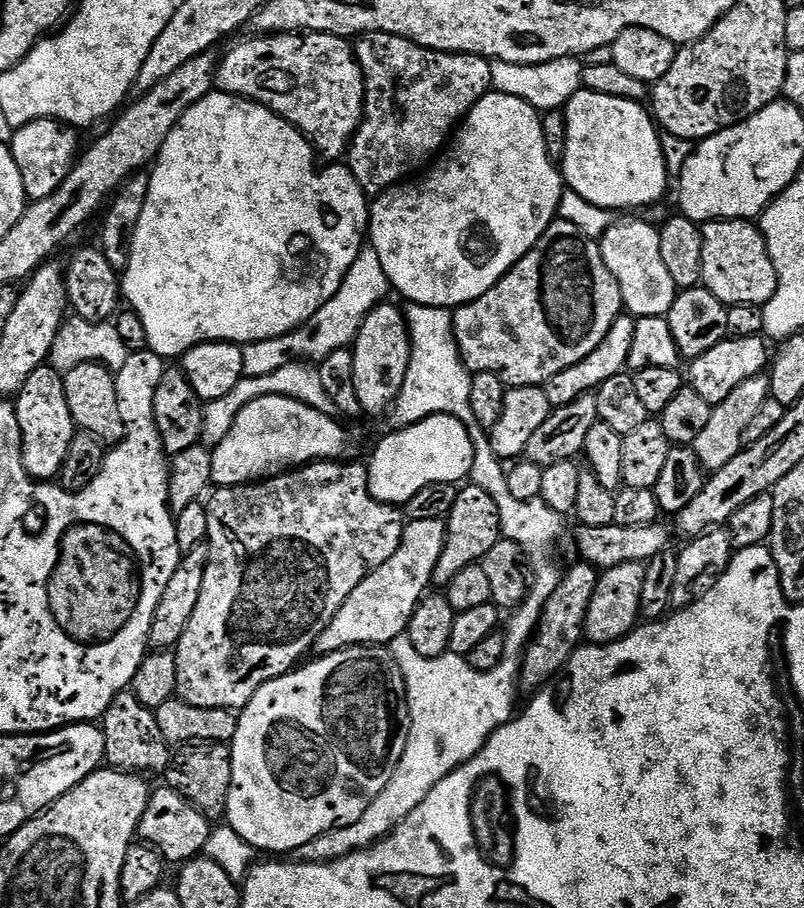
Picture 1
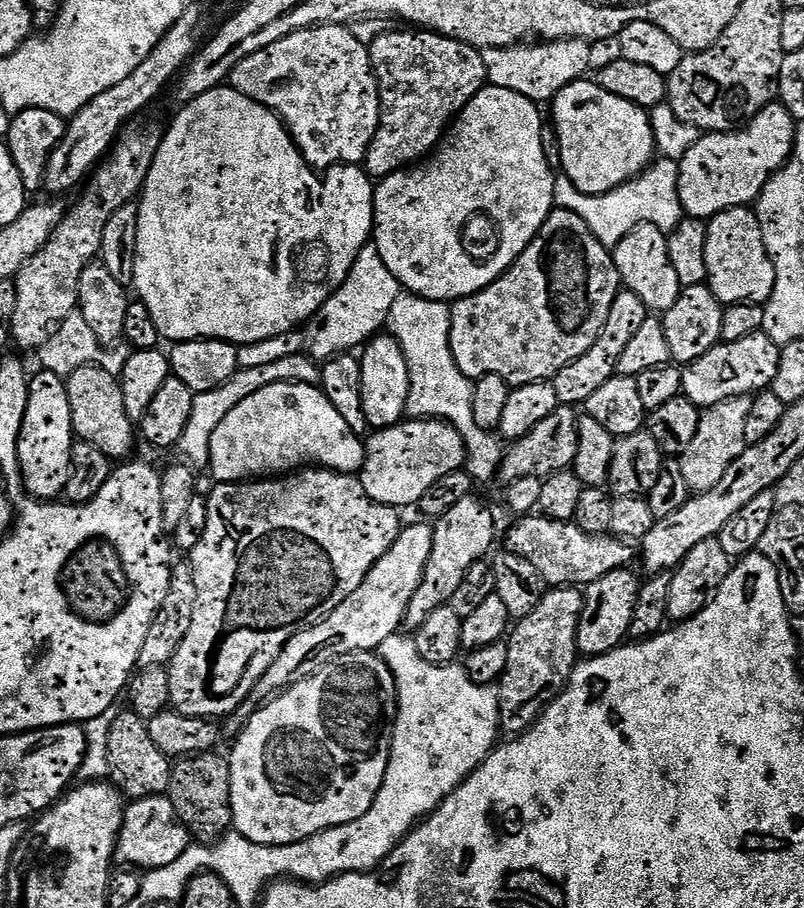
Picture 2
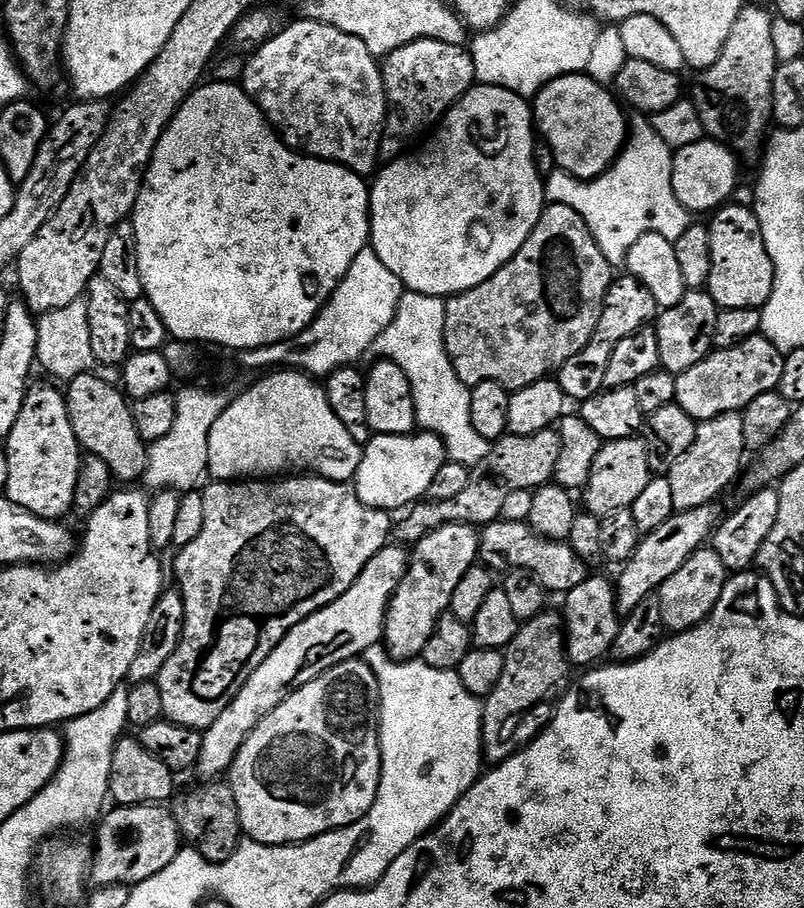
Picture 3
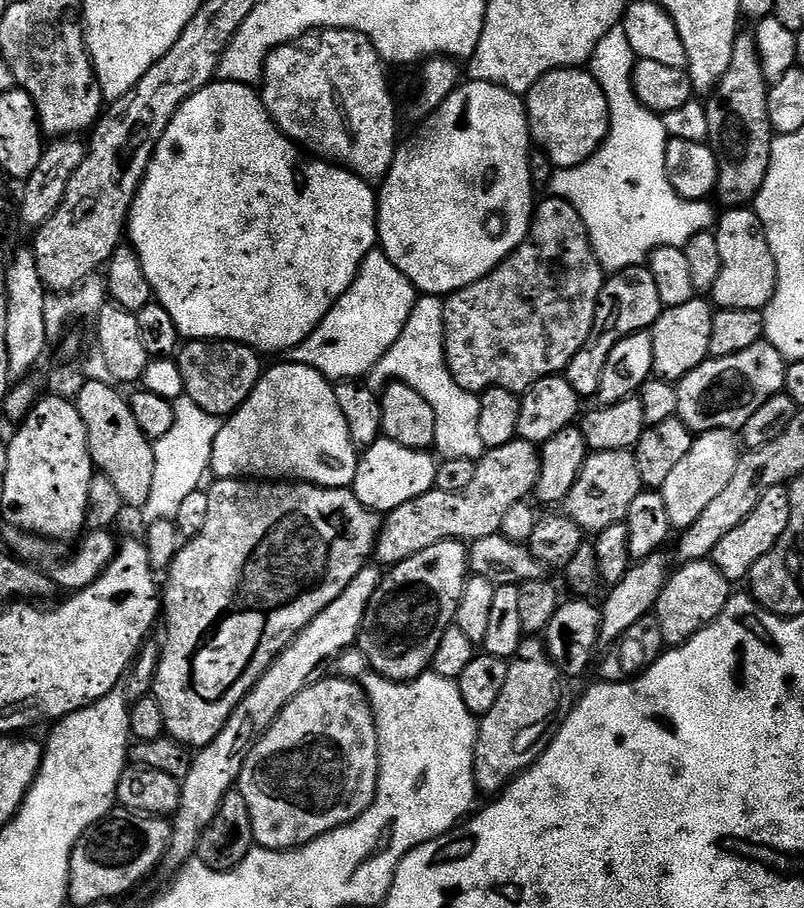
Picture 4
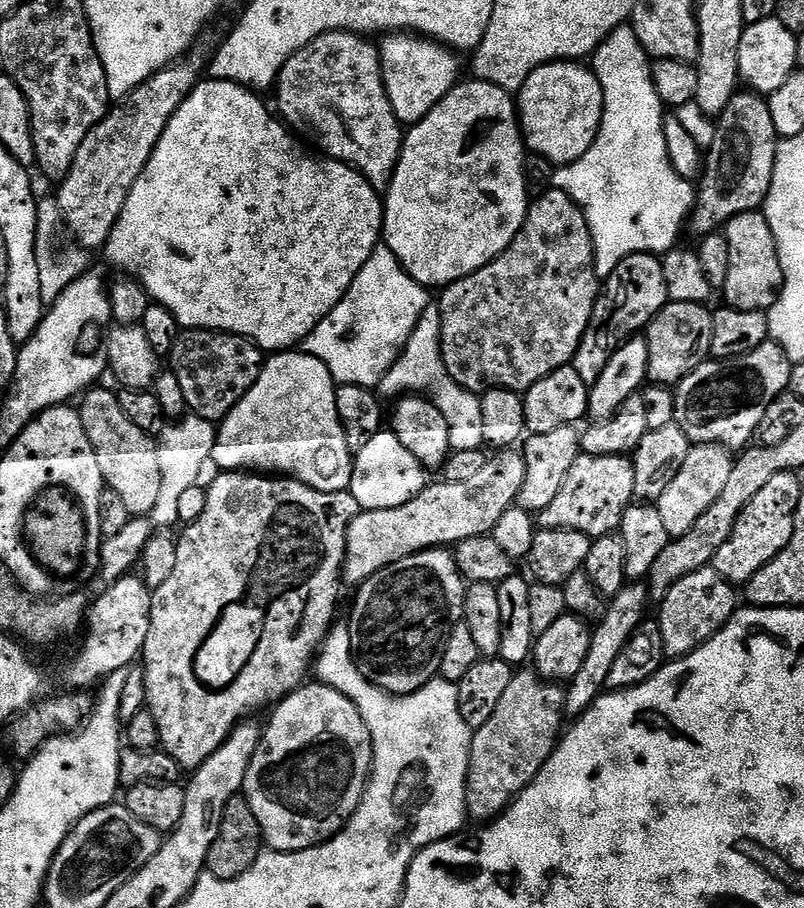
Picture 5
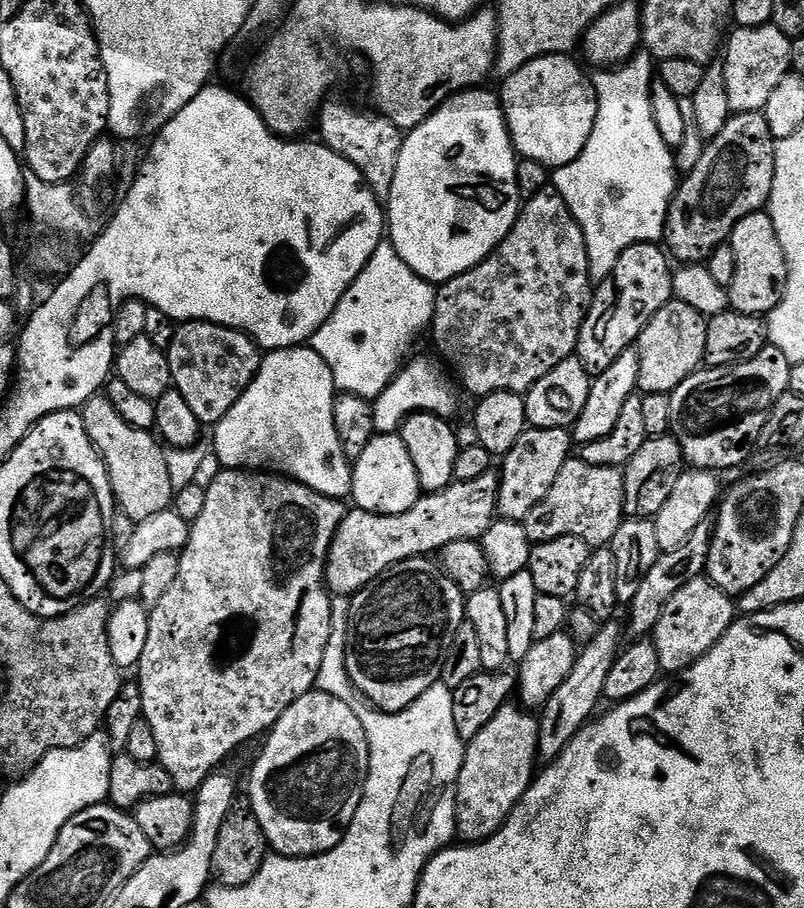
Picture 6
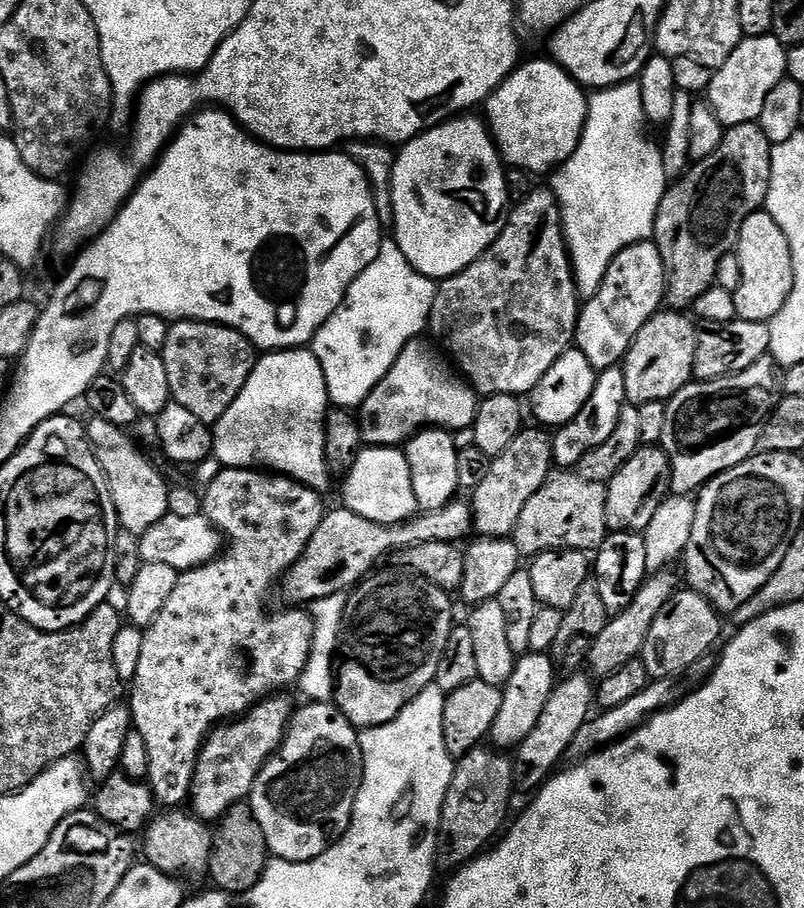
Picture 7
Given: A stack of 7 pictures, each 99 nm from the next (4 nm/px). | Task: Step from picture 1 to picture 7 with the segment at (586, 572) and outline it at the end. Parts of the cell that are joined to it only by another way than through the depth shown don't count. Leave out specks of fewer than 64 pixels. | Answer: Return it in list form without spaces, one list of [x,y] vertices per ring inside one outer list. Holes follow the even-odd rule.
[[[473,750],[459,757],[452,784],[444,799],[444,809],[440,815],[438,833],[438,864],[444,868],[459,869],[476,859],[497,839],[496,831],[505,827],[508,803],[514,797],[512,783],[513,761],[499,751],[484,752]],[[504,824],[504,825],[503,825]],[[496,836],[496,837],[495,837]],[[493,839],[493,840],[492,840]],[[492,840],[492,841],[491,841]],[[489,843],[489,844],[488,844]],[[488,844],[488,845],[487,845]]]

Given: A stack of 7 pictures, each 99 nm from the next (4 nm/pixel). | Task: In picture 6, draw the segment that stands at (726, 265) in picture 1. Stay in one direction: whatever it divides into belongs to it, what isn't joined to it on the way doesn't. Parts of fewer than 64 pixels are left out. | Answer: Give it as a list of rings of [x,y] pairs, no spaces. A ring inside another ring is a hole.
[[[761,210],[742,218],[738,226],[732,231],[731,246],[736,259],[734,278],[730,285],[730,308],[733,312],[750,314],[751,316],[767,317],[780,304],[780,297],[788,284],[788,263],[780,245],[778,234],[774,230],[774,222],[767,211]]]

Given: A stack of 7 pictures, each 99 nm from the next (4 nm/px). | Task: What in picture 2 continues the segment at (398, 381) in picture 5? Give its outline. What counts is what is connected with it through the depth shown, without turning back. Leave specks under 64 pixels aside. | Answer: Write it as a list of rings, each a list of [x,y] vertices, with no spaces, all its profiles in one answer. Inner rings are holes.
[[[402,294],[390,306],[387,331],[402,346],[402,354],[406,354],[406,366],[410,370],[410,394],[408,395],[407,415],[412,418],[435,418],[437,421],[447,421],[456,428],[465,443],[467,456],[466,471],[473,481],[496,480],[500,471],[500,464],[504,461],[505,445],[499,435],[482,430],[474,422],[474,402],[472,401],[473,381],[467,380],[458,370],[454,362],[454,354],[450,350],[450,318],[451,307],[442,300],[427,300],[425,296]]]

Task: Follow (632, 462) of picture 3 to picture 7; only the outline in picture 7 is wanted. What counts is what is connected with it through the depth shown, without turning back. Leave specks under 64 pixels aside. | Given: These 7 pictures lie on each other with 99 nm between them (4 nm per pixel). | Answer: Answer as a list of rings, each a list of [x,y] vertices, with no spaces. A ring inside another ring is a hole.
[[[574,472],[556,475],[549,477],[538,493],[531,496],[519,515],[512,541],[523,557],[531,558],[538,553],[562,549],[592,552],[599,549],[608,535],[605,522],[607,487],[586,482]]]

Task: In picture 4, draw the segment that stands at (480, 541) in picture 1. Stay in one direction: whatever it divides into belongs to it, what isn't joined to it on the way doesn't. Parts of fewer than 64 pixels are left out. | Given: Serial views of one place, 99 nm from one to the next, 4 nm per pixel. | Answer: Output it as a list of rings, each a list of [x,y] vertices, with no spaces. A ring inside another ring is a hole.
[[[443,540],[422,550],[422,554],[414,554],[400,564],[391,565],[380,577],[380,584],[374,590],[364,615],[364,626],[360,629],[358,647],[368,659],[368,666],[387,680],[401,682],[417,680],[429,671],[438,651],[438,642],[442,642],[442,634],[446,634],[456,619],[458,602],[469,575],[468,548],[459,540]]]

